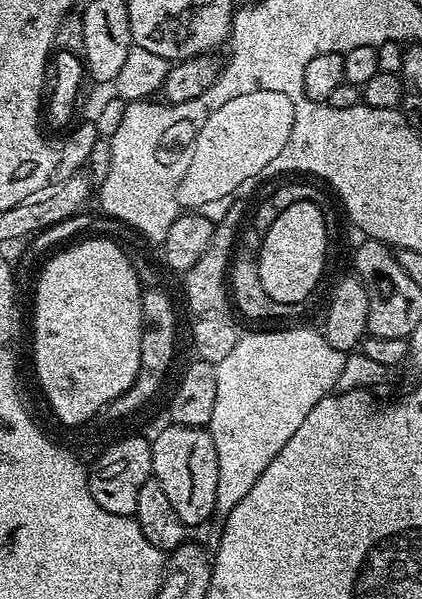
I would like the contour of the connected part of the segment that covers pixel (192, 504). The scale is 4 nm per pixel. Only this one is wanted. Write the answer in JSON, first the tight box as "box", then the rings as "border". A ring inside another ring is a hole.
{"box":[152,425,218,528],"border":[[[167,425],[157,433],[152,444],[152,473],[162,485],[174,513],[182,517],[185,528],[204,523],[218,506],[218,453],[211,433],[202,427]]]}

